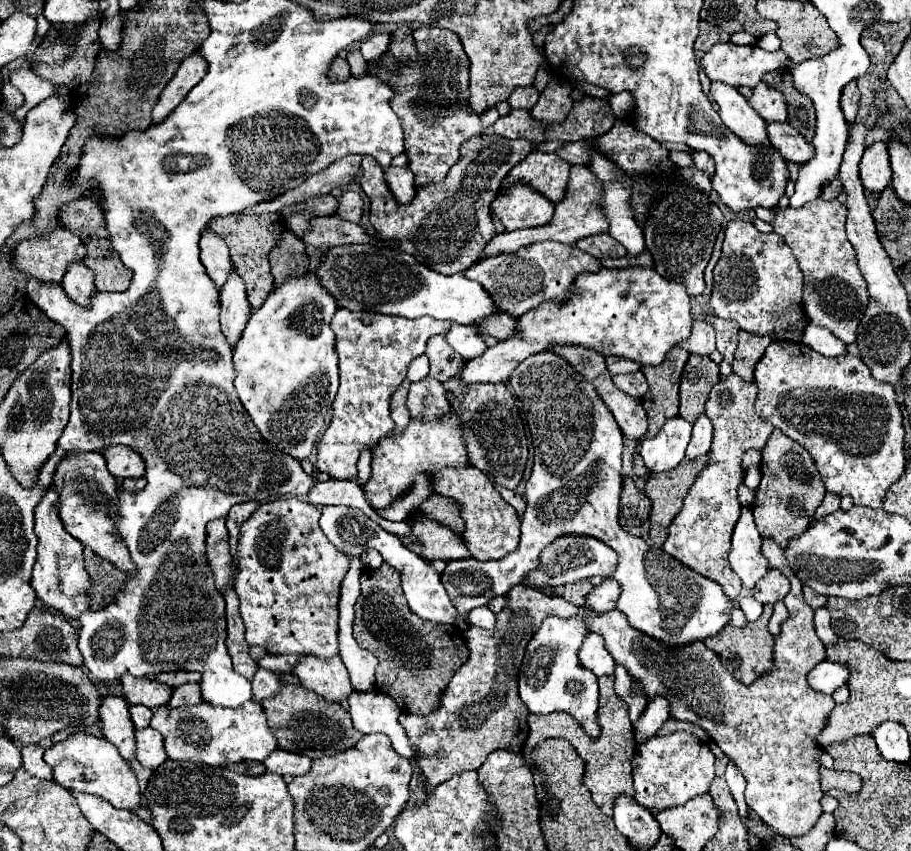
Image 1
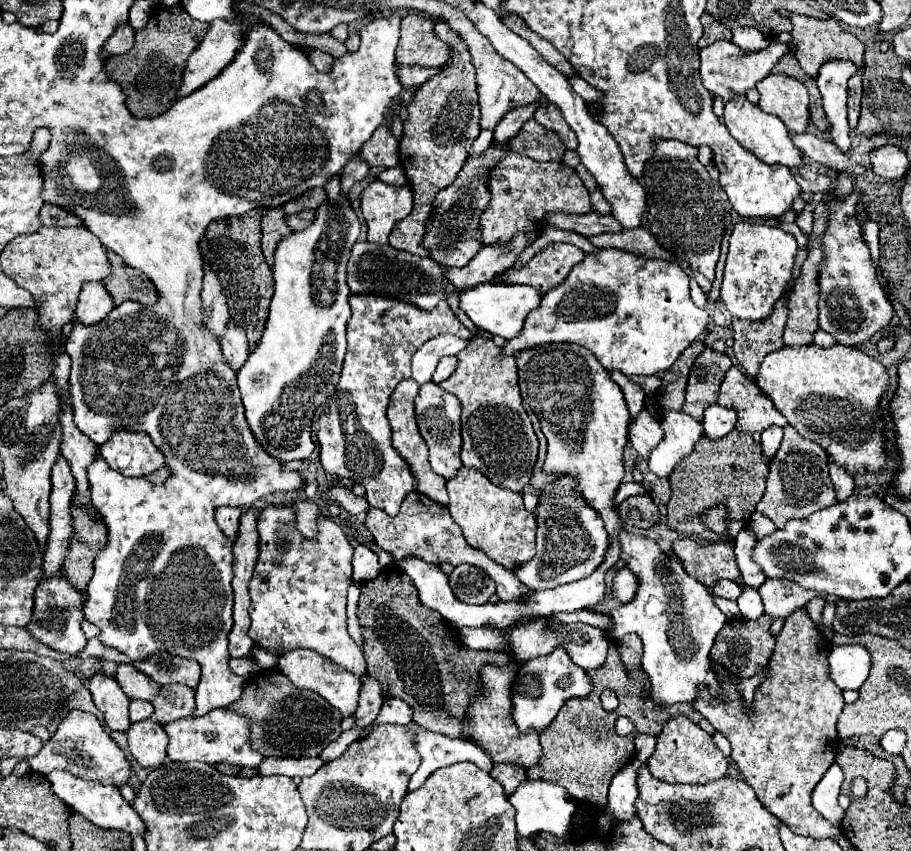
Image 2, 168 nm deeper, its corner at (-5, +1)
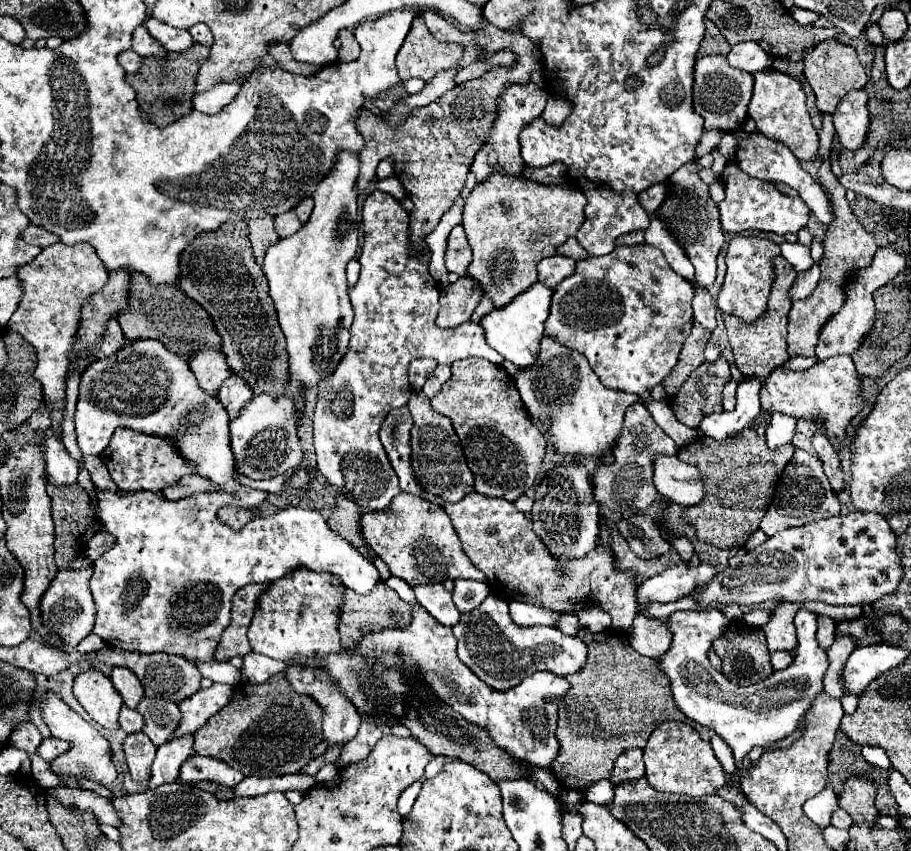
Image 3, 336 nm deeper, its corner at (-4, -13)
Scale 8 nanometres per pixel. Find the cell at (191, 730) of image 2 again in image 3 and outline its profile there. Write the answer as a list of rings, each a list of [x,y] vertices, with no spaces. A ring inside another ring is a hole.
[[[189,756],[179,770],[181,782],[199,782],[199,780],[211,780],[223,786],[237,786],[241,782],[241,772],[231,768],[219,758],[211,756]]]

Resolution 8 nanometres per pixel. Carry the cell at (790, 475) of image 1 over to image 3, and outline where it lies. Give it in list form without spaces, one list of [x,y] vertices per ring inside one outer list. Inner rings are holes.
[[[793,448],[793,458],[789,460],[789,464],[783,468],[781,478],[775,486],[775,496],[771,506],[767,508],[767,514],[761,520],[761,530],[767,536],[777,534],[779,530],[785,528],[793,528],[793,526],[803,526],[809,522],[817,522],[823,520],[827,516],[837,516],[841,512],[837,494],[831,490],[827,476],[823,474],[823,466],[819,462],[817,456],[801,450],[801,448]]]

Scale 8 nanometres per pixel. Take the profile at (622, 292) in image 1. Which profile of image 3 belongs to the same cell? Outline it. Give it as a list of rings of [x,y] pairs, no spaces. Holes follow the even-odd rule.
[[[637,244],[637,246],[627,246],[627,248],[615,248],[615,250],[613,250],[611,254],[607,254],[607,256],[587,258],[587,260],[577,262],[577,270],[575,270],[575,274],[569,276],[569,278],[565,278],[565,280],[555,288],[555,292],[553,292],[553,300],[551,300],[551,314],[549,314],[549,318],[545,320],[545,336],[547,336],[547,338],[553,338],[553,340],[559,342],[561,346],[567,346],[567,348],[571,348],[571,350],[581,352],[581,354],[589,360],[591,370],[599,376],[599,380],[601,380],[603,386],[637,394],[637,396],[643,400],[643,404],[647,406],[647,410],[651,412],[653,420],[663,428],[663,432],[665,432],[667,436],[671,436],[679,448],[683,448],[683,446],[687,446],[687,444],[691,444],[691,442],[697,440],[697,436],[699,436],[697,430],[687,428],[685,424],[679,424],[679,420],[675,418],[671,406],[669,406],[667,402],[659,402],[659,400],[655,400],[655,398],[651,396],[651,390],[653,390],[657,384],[661,384],[661,382],[671,374],[673,366],[675,366],[677,360],[679,360],[679,354],[681,354],[683,344],[685,344],[685,340],[687,340],[687,334],[689,334],[691,328],[693,328],[691,300],[693,300],[693,286],[691,286],[685,278],[681,278],[679,274],[673,272],[673,268],[665,262],[663,252],[661,252],[659,248],[653,248],[653,246],[649,246],[649,244]]]

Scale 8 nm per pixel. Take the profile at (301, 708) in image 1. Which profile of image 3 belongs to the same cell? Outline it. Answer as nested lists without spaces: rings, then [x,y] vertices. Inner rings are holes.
[[[283,672],[263,686],[239,682],[231,702],[195,732],[193,754],[213,756],[241,770],[245,776],[281,776],[301,772],[313,760],[313,748],[321,742],[321,710],[307,696],[289,690]]]

